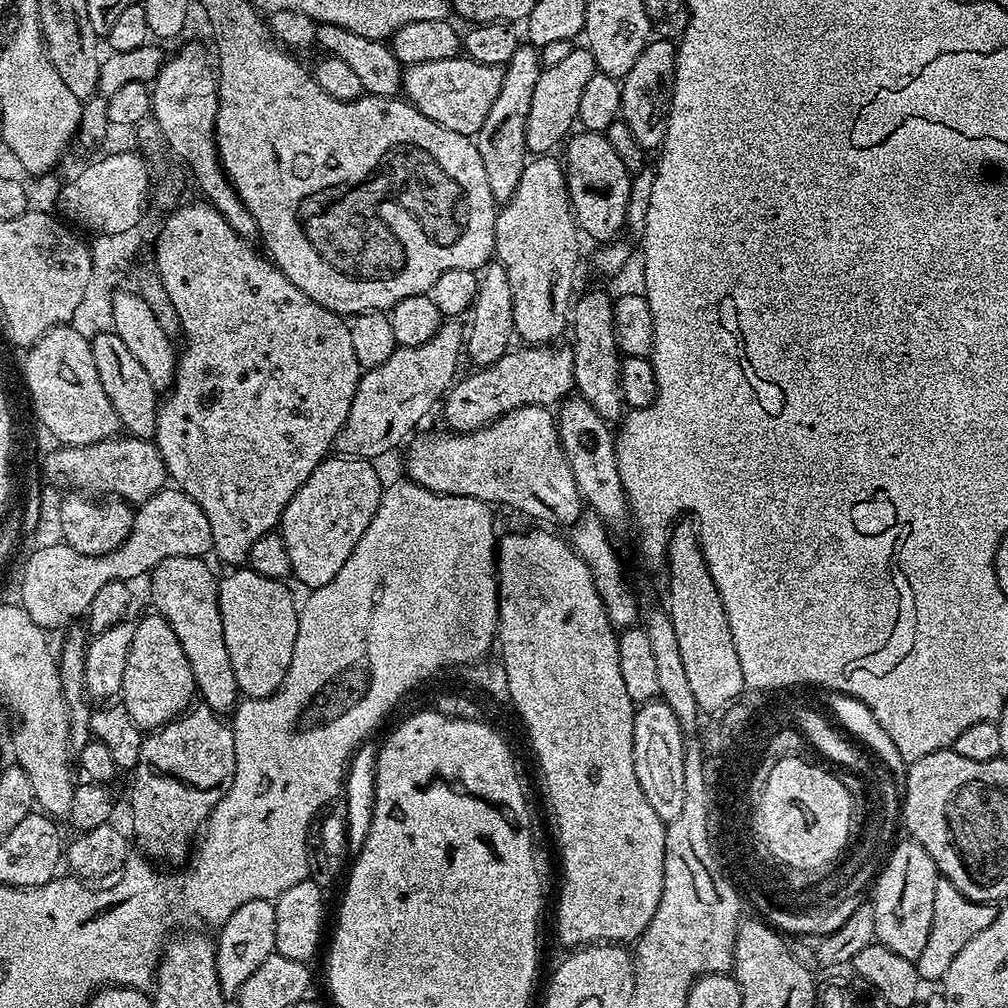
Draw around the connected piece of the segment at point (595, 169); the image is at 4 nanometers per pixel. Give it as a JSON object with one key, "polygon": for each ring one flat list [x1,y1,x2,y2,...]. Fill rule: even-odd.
{"polygon":[[577,131,567,141,563,152,562,163,568,174,568,193,579,231,595,242,617,239,625,231,628,222,626,212,633,175,622,164,606,136,599,132]]}

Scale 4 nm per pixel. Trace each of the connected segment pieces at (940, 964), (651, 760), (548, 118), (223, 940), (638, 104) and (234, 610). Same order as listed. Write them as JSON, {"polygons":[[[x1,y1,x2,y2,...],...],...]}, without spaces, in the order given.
{"polygons":[[[937,879,934,890,934,922,930,926,930,938,926,938,926,947,922,954,916,959,915,966,921,981,936,980,943,981,946,970,950,970,950,962,958,958,958,950,978,934,978,930,986,930,990,922,994,922,998,911,996,904,983,904,968,900,949,880]],[[649,702,636,708,634,718,634,774,638,774,638,786,646,794,646,802,654,806,654,814,665,822,671,822,682,814,682,802,686,802,686,766,684,745,686,730,678,722,674,710,663,702]],[[576,46,562,62,545,67,541,71,538,86,534,86,534,98,530,102,530,114,526,122,529,153,548,154,556,150,552,148,559,149,565,143,566,137,577,123,578,102,582,98,582,93,586,91,586,82,590,82,590,78,597,71,591,52,584,46]],[[255,900,246,902,230,914,230,918,225,924,219,925,220,940,215,941,216,945,216,969,220,985,224,995,232,998,239,993,242,982,266,962,276,952,276,935,274,926,276,925,276,906,270,900]],[[653,38,638,54,638,62,630,68,620,80,620,120,629,127,638,142,645,150,659,149,666,138,668,111,672,105,672,91,676,74,676,44,671,39]],[[247,566,237,567,229,576,221,575,218,583,220,593,220,613,222,614,222,634,226,634,226,650,230,650,230,666,234,666,236,686,245,697,273,696,282,686,294,658,294,642,298,638,298,600,292,597,284,580,275,580,258,574]]]}

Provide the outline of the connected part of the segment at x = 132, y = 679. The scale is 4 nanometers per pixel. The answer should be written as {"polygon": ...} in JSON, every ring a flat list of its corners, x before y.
{"polygon":[[151,615,142,617,136,624,130,658,126,658,126,674,120,687,124,709,142,730,155,730,169,724,193,703,198,692,190,662,174,630,170,630,163,616]]}

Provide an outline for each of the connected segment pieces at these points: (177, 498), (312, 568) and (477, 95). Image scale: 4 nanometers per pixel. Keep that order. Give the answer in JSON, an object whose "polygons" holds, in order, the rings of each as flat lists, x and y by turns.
{"polygons":[[[166,486,156,495,139,505,132,517,130,534,123,540,120,547,116,547,108,555,86,555,63,542,48,544,36,549,24,564,22,580,18,587,18,600,30,618,41,630,60,628,76,618,80,619,87,613,89,604,94,600,99,590,106,586,106,582,132,580,149,575,168,557,198,557,204,558,213,551,213,527,206,517,205,511,185,492,174,486]],[[339,454,329,455,314,470,314,474,306,478,306,482,294,494,294,498,290,498,280,519,278,531,284,535,286,551,290,553,291,575,297,576,305,584,305,589,326,586,326,582,330,582,330,578,334,578,338,570,342,570,346,558,350,558,354,546,358,546,358,538,366,534,366,526,370,526,370,518,374,518,378,510,382,491,376,466,371,460,357,460]],[[463,55,454,58,442,58,442,62,422,62,421,64,409,64,402,72,402,92,409,104,416,107,430,122,438,122,438,126,446,126,446,130,454,130,463,136,475,137,478,130,482,130,482,122,486,122,486,114,490,114,490,106,494,106,494,98,498,98,498,90,502,90,502,80,504,78,504,69,499,64,479,64,476,60,470,60]]]}

